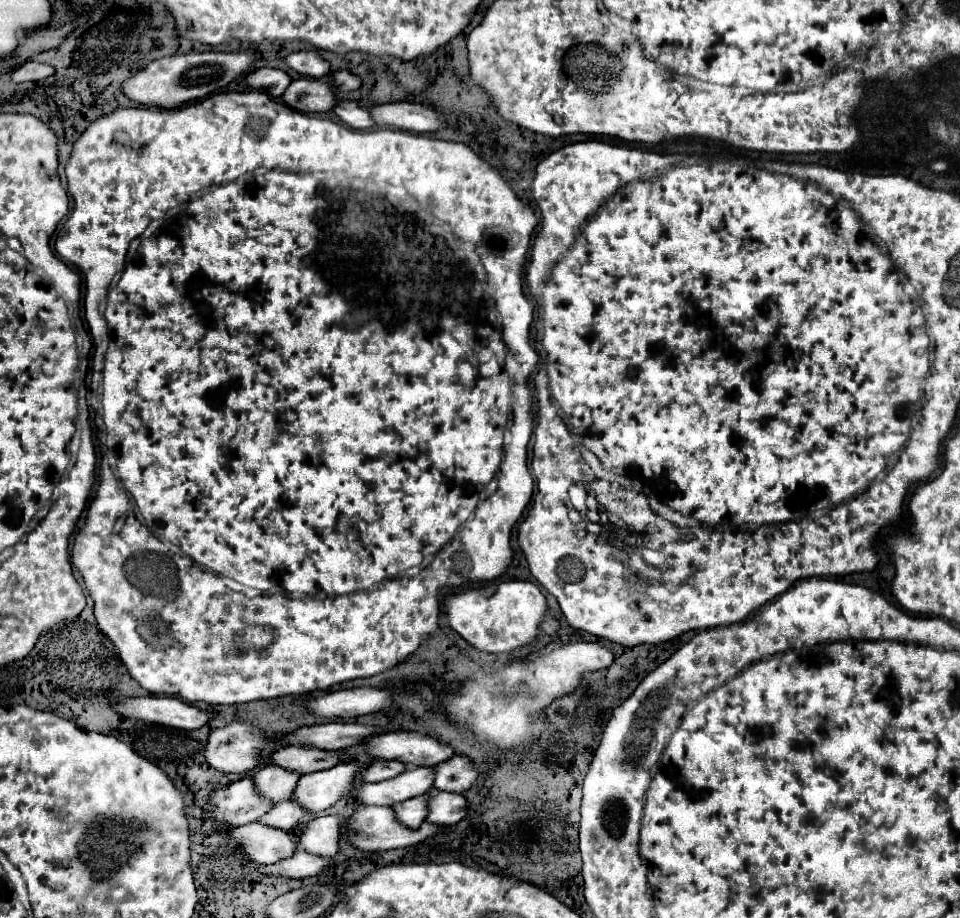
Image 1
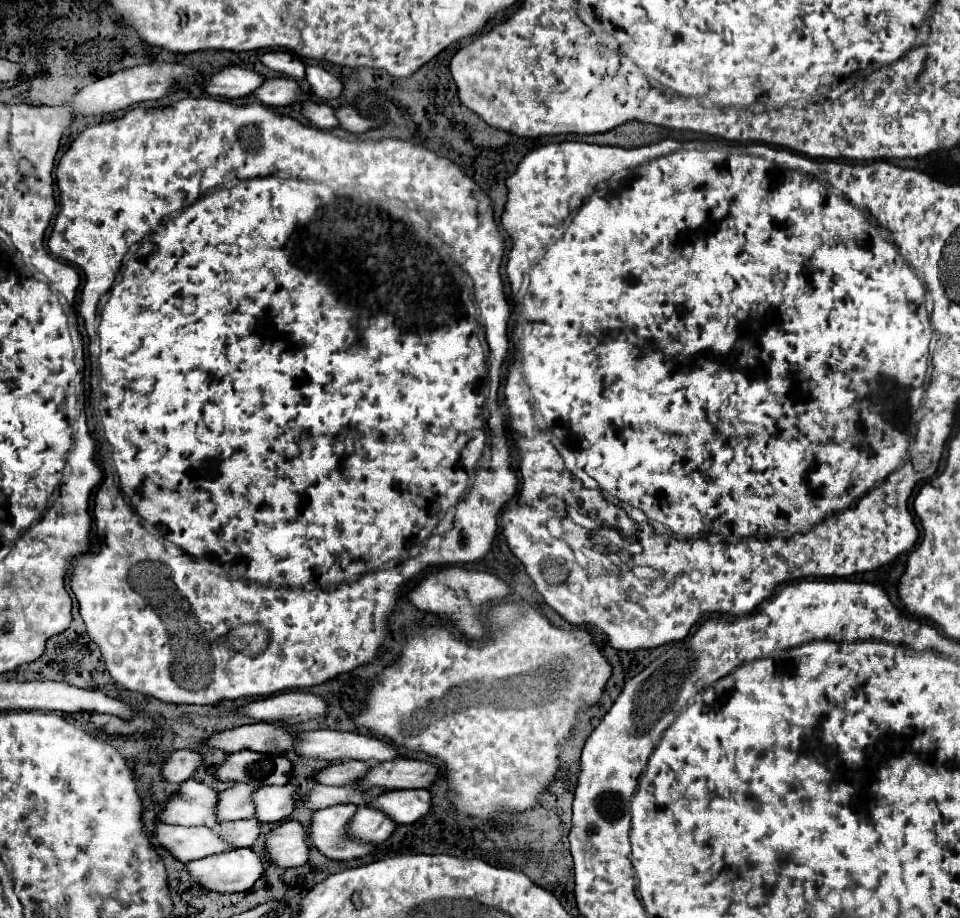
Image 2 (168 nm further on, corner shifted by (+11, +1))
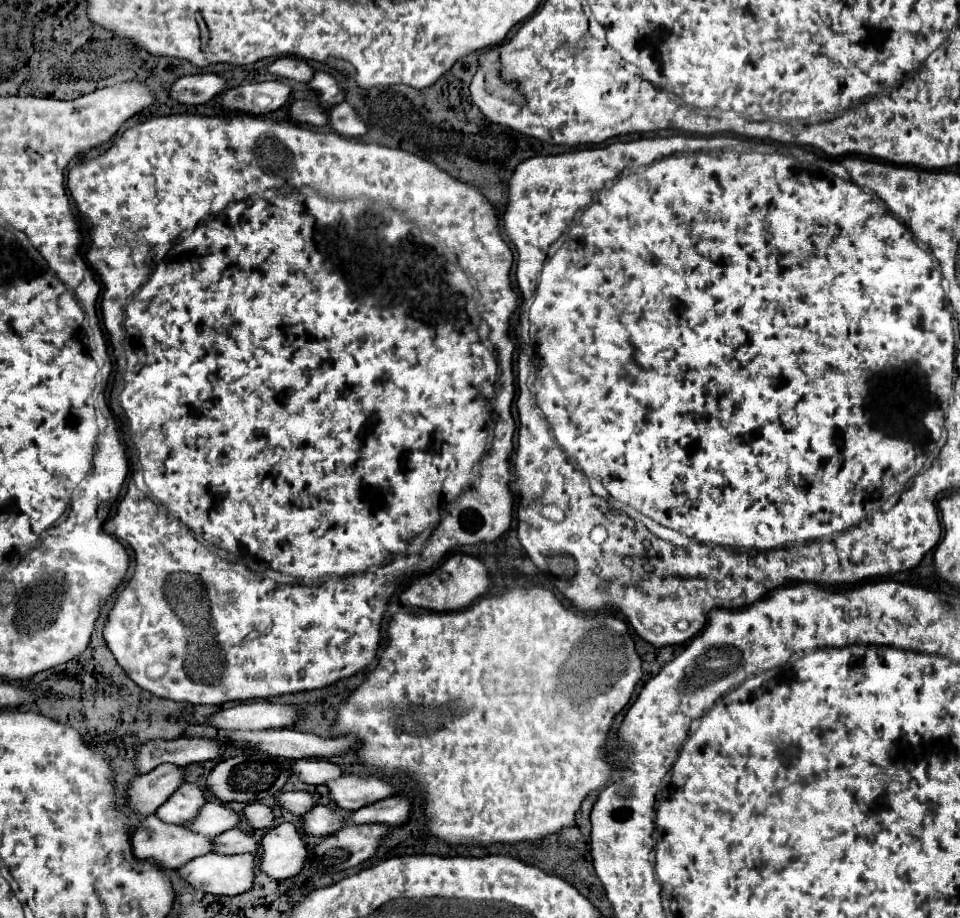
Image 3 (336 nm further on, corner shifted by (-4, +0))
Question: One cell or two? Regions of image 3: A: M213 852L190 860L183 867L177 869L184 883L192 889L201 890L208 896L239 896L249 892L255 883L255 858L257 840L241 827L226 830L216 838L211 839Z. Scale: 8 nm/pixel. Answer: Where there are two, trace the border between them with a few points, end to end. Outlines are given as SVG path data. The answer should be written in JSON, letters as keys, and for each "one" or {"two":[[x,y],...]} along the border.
{"A":{"two":[[213,852],[222,855],[248,852],[253,855]]}}

